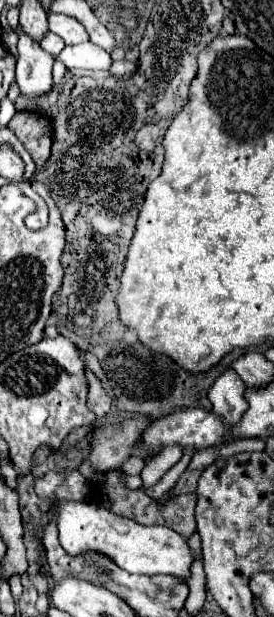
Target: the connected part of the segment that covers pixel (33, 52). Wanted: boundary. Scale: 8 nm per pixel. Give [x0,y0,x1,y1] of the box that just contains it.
[17,27,53,99]

